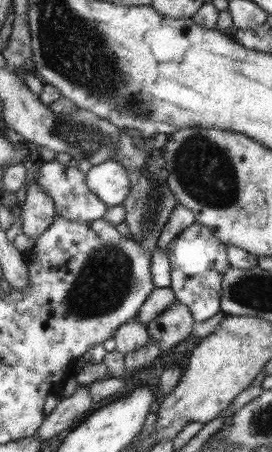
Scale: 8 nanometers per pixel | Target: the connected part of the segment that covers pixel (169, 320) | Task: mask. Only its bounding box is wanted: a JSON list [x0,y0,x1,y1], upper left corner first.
[144,300,194,352]

